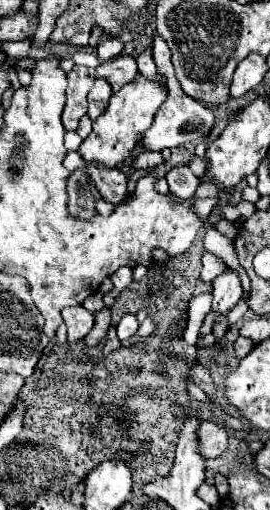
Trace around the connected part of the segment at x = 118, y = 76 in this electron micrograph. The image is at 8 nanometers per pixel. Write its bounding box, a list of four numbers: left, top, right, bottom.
[95,55,137,93]

